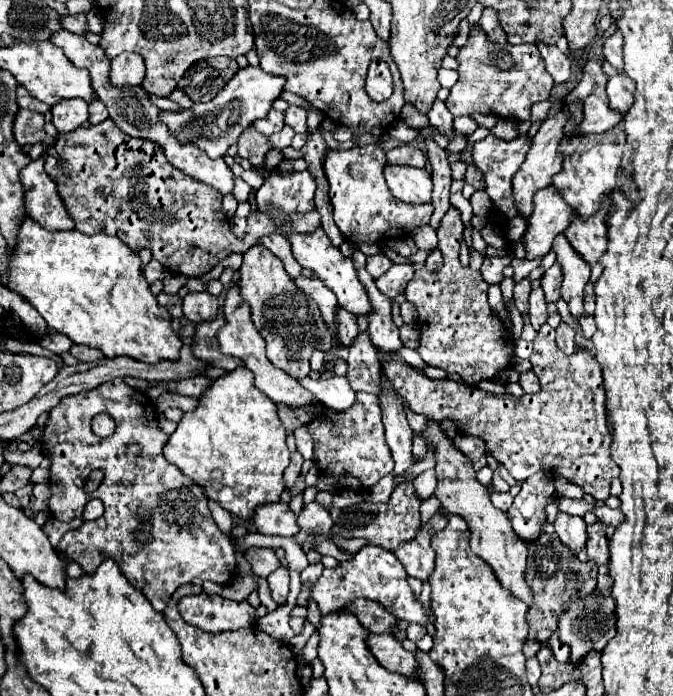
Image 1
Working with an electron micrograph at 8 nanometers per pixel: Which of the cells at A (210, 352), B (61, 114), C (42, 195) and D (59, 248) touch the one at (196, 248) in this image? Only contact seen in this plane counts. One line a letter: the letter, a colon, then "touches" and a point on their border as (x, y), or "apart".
A: apart
B: touches (70, 130)
C: touches (57, 192)
D: touches (110, 235)

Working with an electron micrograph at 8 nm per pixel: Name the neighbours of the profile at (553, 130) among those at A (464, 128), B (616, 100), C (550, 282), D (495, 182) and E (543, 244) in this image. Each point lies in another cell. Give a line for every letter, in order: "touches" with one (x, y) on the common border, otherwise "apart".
A: apart
B: apart
C: apart
D: touches (513, 177)
E: touches (532, 200)

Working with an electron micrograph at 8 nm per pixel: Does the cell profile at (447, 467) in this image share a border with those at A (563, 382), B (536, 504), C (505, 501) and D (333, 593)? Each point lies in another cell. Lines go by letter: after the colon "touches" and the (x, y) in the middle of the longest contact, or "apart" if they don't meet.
A: touches (433, 419)
B: touches (514, 531)
C: touches (492, 502)
D: apart

